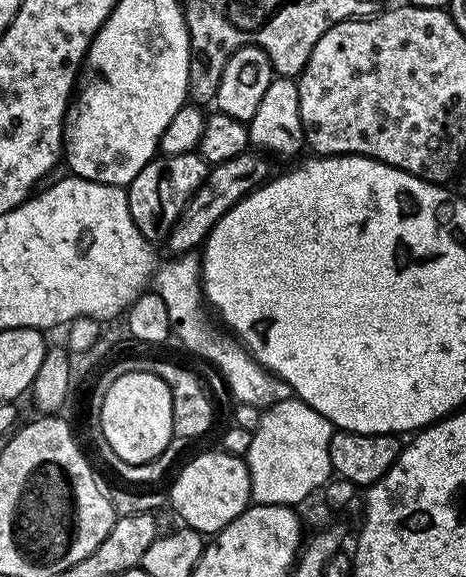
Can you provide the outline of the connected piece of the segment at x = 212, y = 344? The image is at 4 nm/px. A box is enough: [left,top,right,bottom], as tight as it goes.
[157,252,293,412]

